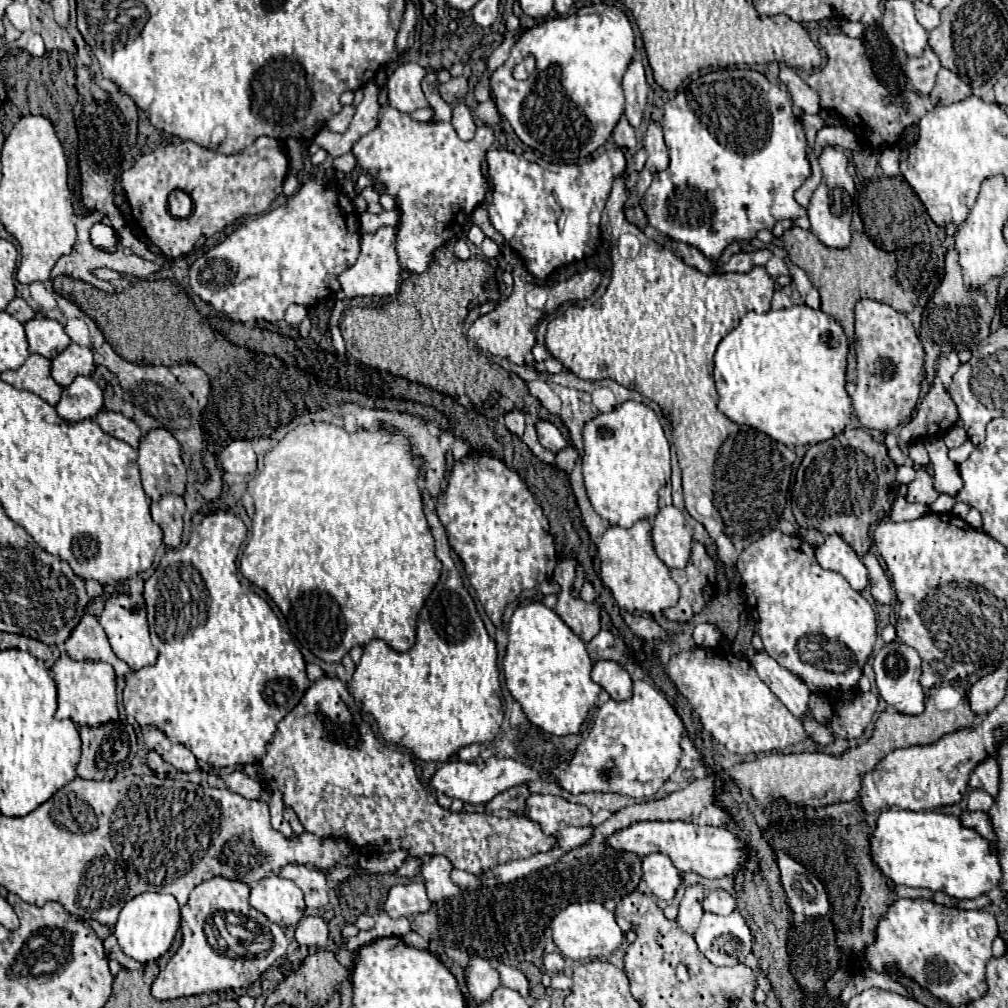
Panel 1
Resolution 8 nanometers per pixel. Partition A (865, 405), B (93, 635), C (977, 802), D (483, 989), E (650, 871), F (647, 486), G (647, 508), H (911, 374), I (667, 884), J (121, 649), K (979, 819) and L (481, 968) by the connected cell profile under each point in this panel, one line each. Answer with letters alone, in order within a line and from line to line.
A H
B
C
D L
E I
F G
J
K

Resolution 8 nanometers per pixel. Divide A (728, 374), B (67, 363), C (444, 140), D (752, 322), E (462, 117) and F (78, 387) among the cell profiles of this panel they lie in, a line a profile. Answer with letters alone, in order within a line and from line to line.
A D
B
C
E
F

